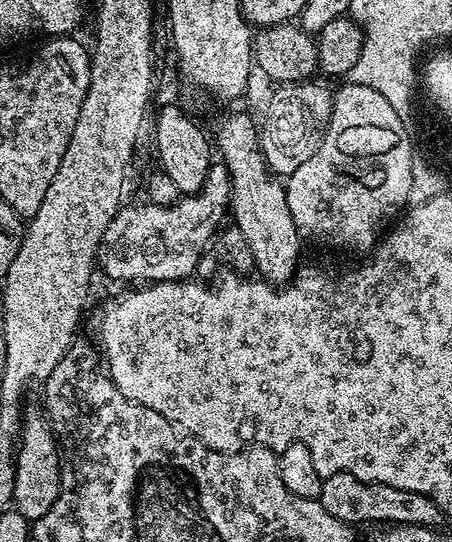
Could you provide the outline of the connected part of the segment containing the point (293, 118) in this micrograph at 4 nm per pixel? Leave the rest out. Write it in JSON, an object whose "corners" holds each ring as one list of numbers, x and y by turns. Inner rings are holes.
{"corners":[[314,79,282,83,275,88,268,113,260,121,262,153,275,174,294,173,300,163,308,163,308,159,312,159,312,155,320,147,322,136,330,126,333,110,334,98,331,90,317,85]]}

